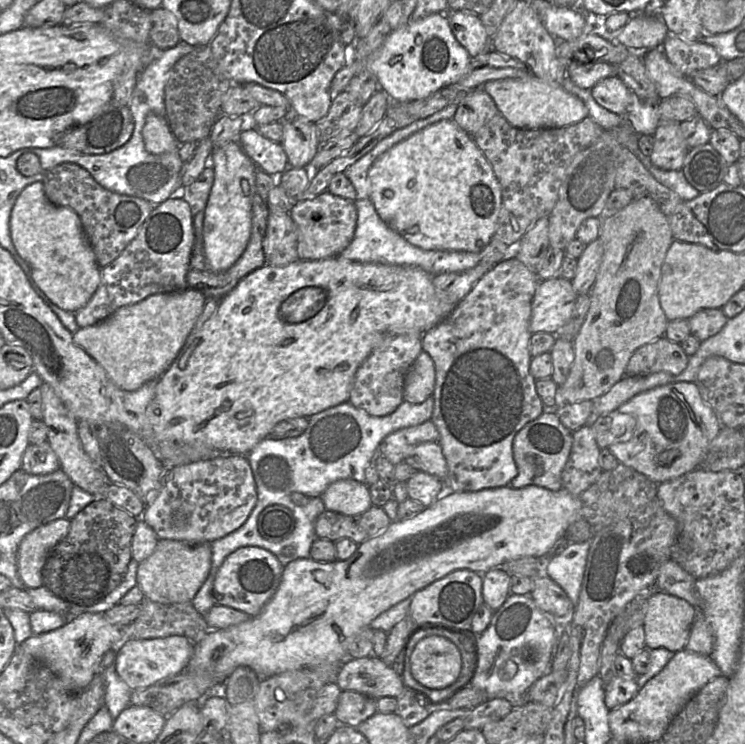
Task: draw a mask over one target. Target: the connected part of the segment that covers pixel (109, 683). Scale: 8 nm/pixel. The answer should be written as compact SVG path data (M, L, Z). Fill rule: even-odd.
M114 663L100 670L100 673L105 684L104 706L115 720L124 709L130 706L132 690L117 674Z

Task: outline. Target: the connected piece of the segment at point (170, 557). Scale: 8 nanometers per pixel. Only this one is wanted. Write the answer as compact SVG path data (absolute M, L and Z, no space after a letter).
M158 540L153 553L137 569L137 586L146 599L161 604L191 602L211 568L210 543L188 545L176 540Z

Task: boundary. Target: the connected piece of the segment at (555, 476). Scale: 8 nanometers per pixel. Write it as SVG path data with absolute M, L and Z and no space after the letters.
M545 410L537 419L527 423L514 437L513 458L518 473L509 484L514 489L534 485L551 491L562 487L562 471L569 459L573 432L560 421L554 410Z

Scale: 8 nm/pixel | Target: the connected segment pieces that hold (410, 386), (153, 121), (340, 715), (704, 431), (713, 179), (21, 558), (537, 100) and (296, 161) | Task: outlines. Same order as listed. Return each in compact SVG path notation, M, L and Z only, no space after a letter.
M422 350L406 375L403 399L420 404L433 395L434 386L435 365L430 355Z
M155 113L146 116L142 136L146 151L153 155L179 149L181 145L173 135L167 118Z
M342 691L333 714L339 725L357 727L377 713L376 700L355 691Z
M672 382L659 386L631 398L618 409L621 415L616 422L625 424L626 430L632 431L628 441L612 443L608 448L619 463L645 475L657 484L676 479L697 469L711 442L718 435L722 424L718 414L704 402L699 389L692 382Z
M708 142L689 149L682 171L687 181L702 193L723 182L727 166L723 156Z
M61 518L35 528L22 539L17 551L17 567L27 588L43 585L42 569L47 555L66 537L69 528L70 520Z
M534 75L525 78L491 80L481 87L493 99L501 115L520 129L558 128L581 121L588 116L584 102L562 86L551 85Z
M293 115L281 122L283 122L281 145L287 155L289 167L309 166L321 145L316 124Z

